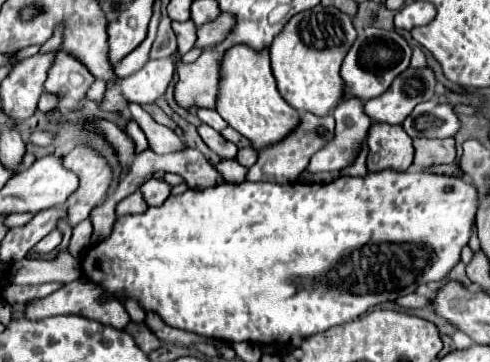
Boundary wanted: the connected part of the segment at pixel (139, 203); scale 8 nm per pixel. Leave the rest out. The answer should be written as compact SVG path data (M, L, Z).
M133 192L133 196L127 196L125 200L121 200L117 204L117 214L123 216L123 214L133 214L133 212L145 212L147 210L147 202L143 200L143 194L141 192Z

